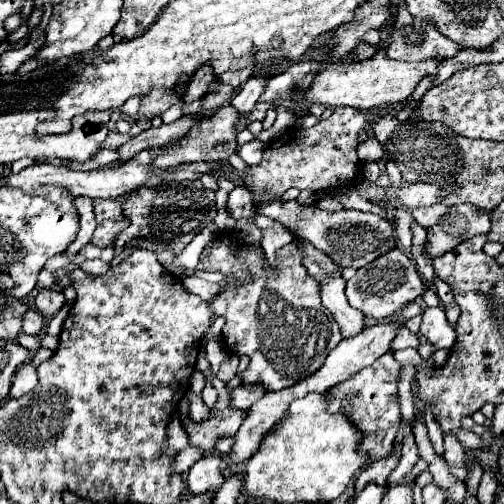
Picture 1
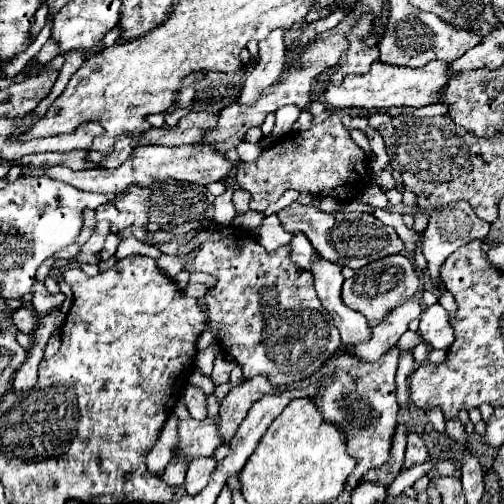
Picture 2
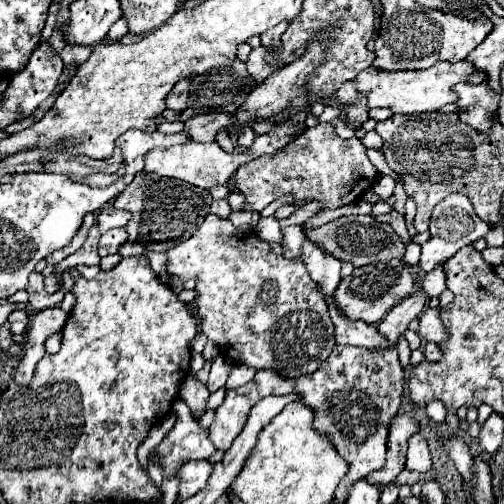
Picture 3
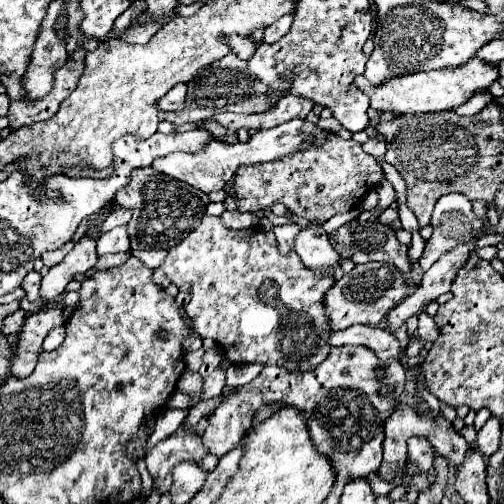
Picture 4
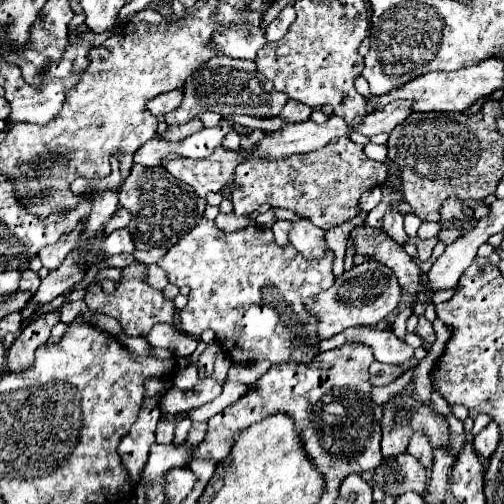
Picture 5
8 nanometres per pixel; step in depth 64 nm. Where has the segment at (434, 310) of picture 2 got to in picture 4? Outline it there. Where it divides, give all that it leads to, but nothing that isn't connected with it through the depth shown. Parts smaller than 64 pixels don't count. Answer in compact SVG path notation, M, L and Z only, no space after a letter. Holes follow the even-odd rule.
M422 312L420 314L420 322L418 322L418 330L416 330L416 336L422 340L422 342L434 342L436 340L436 334L438 334L438 328L434 324L434 320Z

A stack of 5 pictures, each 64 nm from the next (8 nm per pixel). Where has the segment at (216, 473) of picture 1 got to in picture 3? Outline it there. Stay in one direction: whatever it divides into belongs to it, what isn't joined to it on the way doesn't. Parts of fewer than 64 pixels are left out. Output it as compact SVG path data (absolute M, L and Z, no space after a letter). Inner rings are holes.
M188 460L178 468L178 500L186 500L188 496L194 496L204 488L204 484L210 478L212 464L208 460Z

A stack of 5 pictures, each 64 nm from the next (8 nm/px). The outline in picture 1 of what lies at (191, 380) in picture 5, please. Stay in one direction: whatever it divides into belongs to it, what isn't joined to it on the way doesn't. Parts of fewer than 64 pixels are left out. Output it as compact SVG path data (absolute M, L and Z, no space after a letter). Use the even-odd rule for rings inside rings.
M188 392L186 396L188 396L188 402L190 402L190 418L196 420L196 422L206 420L208 414L210 414L210 410L208 410L208 406L204 404L202 396L200 396L200 394L192 394L192 392Z

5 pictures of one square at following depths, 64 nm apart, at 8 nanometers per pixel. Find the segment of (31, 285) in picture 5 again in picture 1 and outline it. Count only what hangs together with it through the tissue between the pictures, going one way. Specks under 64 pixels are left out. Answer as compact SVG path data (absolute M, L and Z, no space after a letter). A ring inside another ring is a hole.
M38 290L38 296L34 298L34 306L36 310L44 316L44 318L52 318L62 306L64 306L64 294L62 292L52 292L52 290Z

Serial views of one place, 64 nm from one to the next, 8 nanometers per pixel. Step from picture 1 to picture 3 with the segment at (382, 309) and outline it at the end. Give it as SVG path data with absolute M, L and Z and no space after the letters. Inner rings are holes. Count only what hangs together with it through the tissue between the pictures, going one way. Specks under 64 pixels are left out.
M388 260L378 264L368 264L354 268L350 276L344 276L334 292L336 308L350 316L350 320L364 320L368 324L378 324L386 312L390 312L400 300L414 294L414 276L402 260Z

